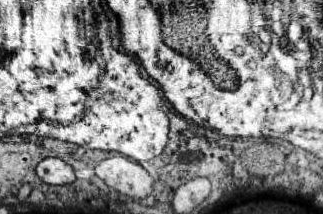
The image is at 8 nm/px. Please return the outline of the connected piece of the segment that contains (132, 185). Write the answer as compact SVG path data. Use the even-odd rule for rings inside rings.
M110 156L96 166L96 174L114 190L130 198L146 198L152 192L152 176L126 156Z

